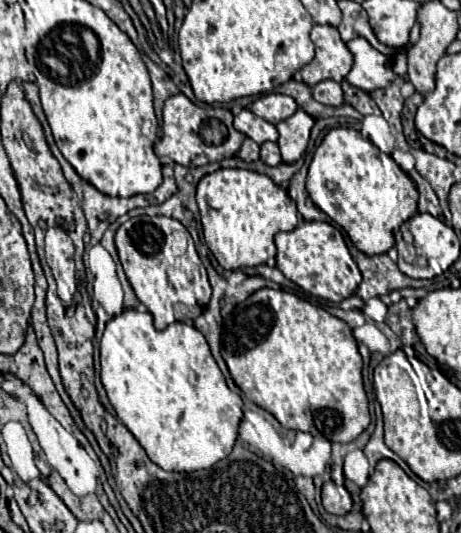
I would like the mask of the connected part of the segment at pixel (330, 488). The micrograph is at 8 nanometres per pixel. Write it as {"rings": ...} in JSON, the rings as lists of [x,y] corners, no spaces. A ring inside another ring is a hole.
{"rings":[[[333,480],[326,482],[321,489],[322,504],[331,514],[347,514],[353,507],[353,500],[347,489],[336,485]]]}

